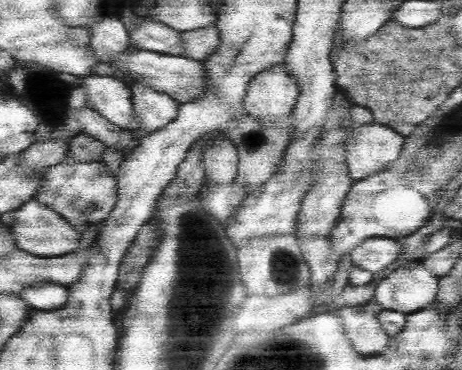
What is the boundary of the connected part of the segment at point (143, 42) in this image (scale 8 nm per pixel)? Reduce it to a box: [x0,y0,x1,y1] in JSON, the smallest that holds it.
[129,20,181,54]

